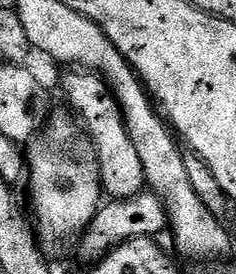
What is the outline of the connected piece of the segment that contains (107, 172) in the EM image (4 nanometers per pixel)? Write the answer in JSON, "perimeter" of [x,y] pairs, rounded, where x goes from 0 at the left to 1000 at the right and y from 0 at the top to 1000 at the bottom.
{"perimeter":[[[326,248],[318,259],[267,270],[267,325],[301,423],[364,489],[364,511],[390,555],[407,562],[428,693],[475,726],[564,719],[572,704],[597,701],[619,675],[610,613],[593,591],[585,547],[568,540],[568,518],[551,511],[551,493],[534,478],[534,449],[508,383],[462,332],[436,281],[403,259]]]}

